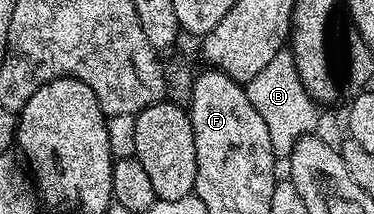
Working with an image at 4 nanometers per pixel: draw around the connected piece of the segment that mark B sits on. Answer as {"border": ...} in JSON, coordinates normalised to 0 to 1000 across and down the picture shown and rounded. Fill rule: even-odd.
{"border":[[[762,234],[733,252],[730,280],[679,364],[660,379],[663,453],[679,477],[679,514],[690,514],[701,570],[711,570],[711,607],[722,621],[722,682],[733,682],[733,720],[743,738],[765,738],[807,640],[842,621],[845,575],[856,542],[845,528],[848,472],[807,402],[807,364],[791,322],[791,276],[778,238]]]}

